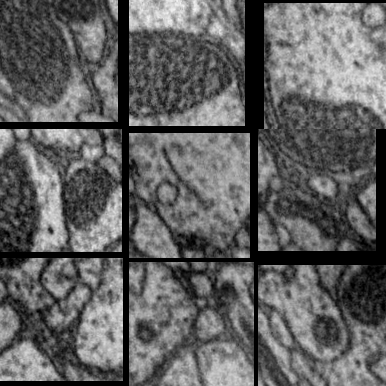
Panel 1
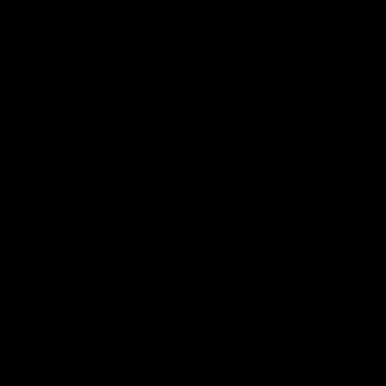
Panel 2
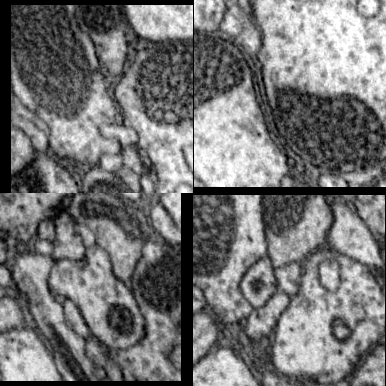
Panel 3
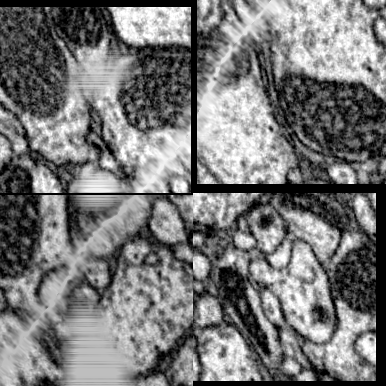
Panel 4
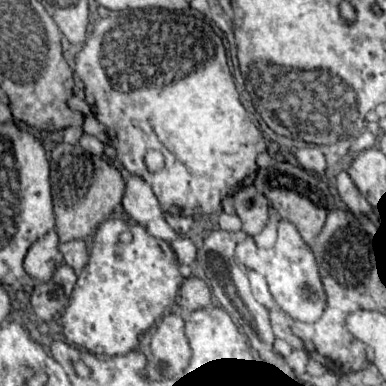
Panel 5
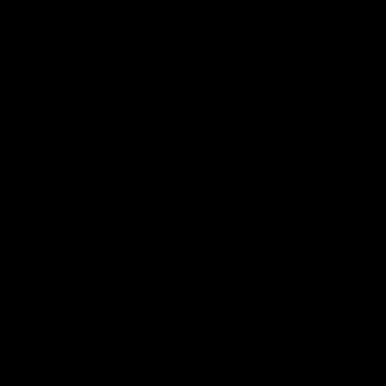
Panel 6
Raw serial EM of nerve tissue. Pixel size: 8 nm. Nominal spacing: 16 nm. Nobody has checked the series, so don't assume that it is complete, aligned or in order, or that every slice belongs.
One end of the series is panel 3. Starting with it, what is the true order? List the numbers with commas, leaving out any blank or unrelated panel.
3, 1, 5, 4

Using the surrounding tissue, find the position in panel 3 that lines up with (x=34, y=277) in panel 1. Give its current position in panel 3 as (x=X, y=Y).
(x=231, y=285)

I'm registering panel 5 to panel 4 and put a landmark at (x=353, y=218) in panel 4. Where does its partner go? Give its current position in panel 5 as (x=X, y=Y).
(x=338, y=196)

